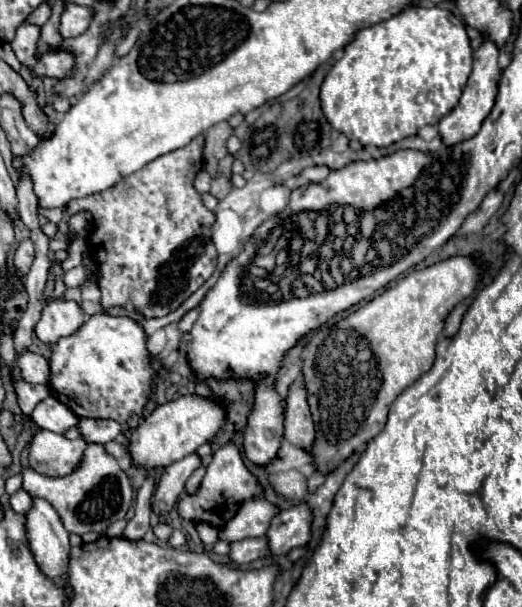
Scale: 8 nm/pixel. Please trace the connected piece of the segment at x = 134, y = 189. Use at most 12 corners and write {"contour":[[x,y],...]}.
{"contour":[[205,138],[67,214],[93,216],[101,306],[177,310],[217,266]]}

